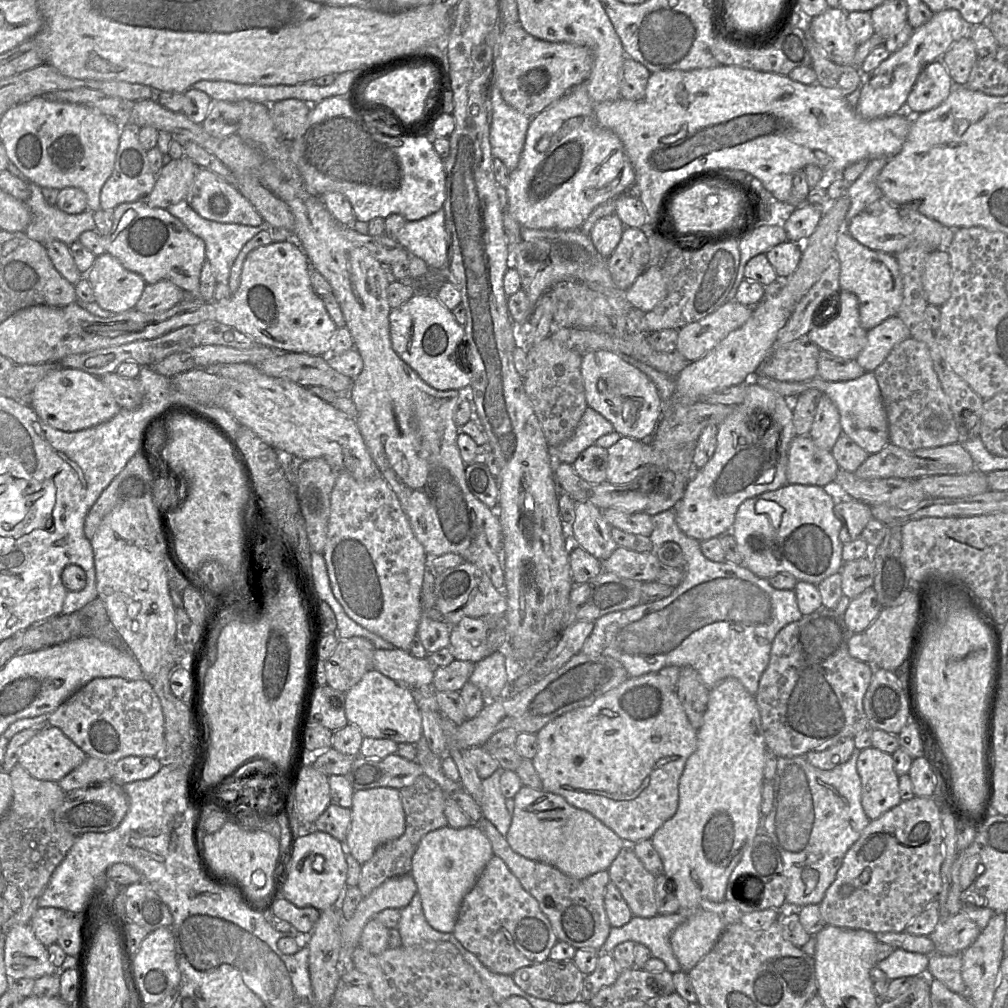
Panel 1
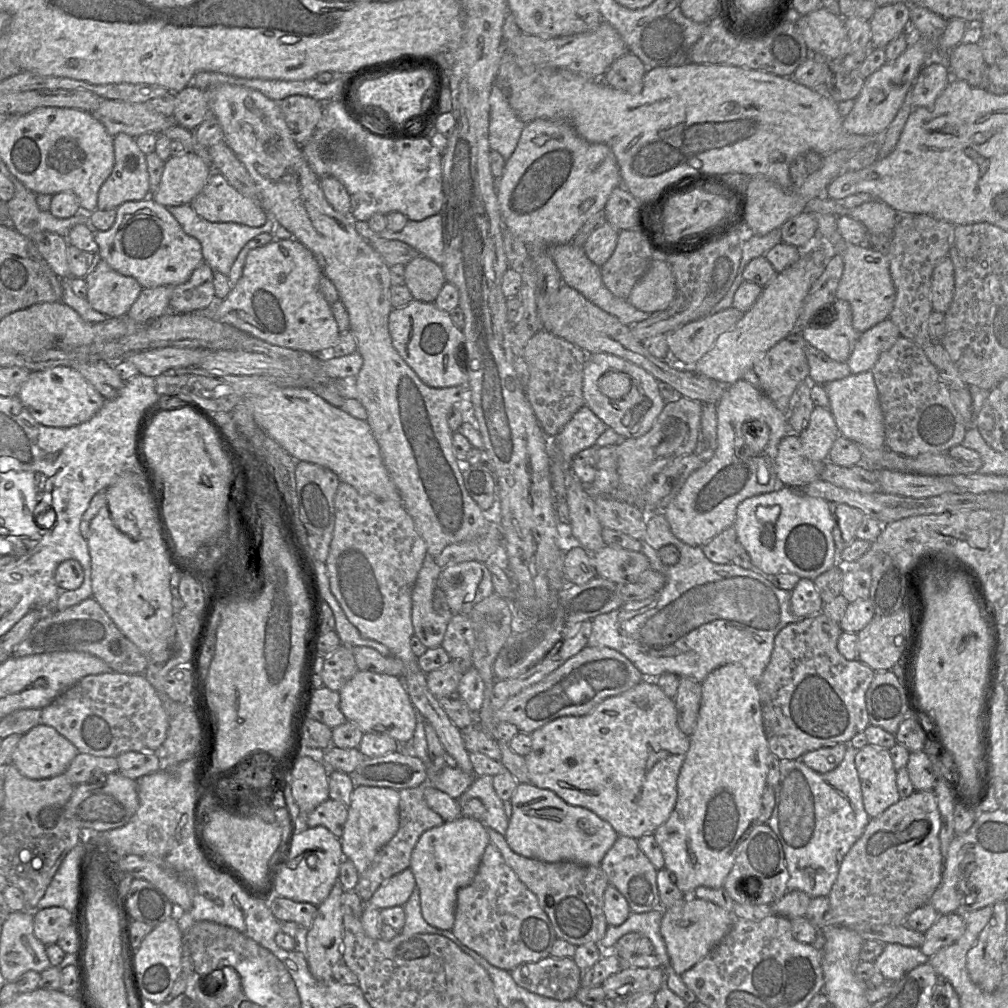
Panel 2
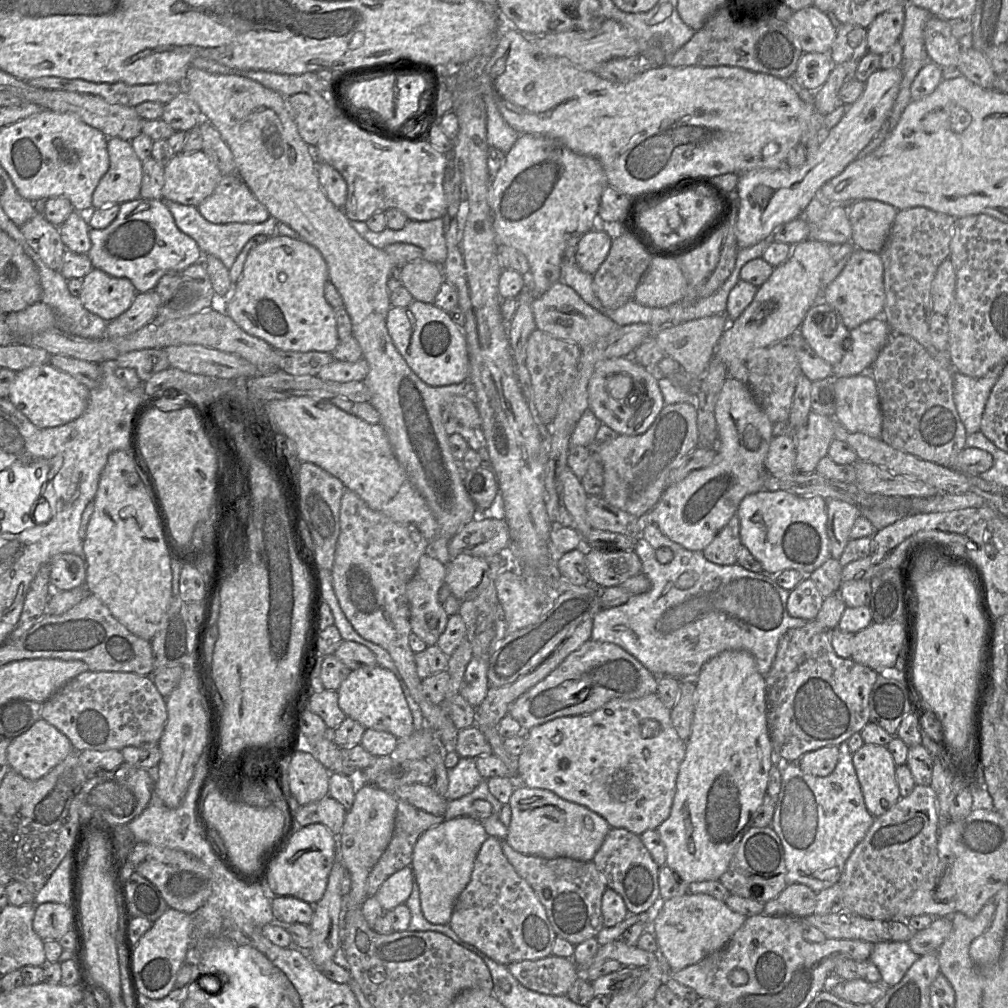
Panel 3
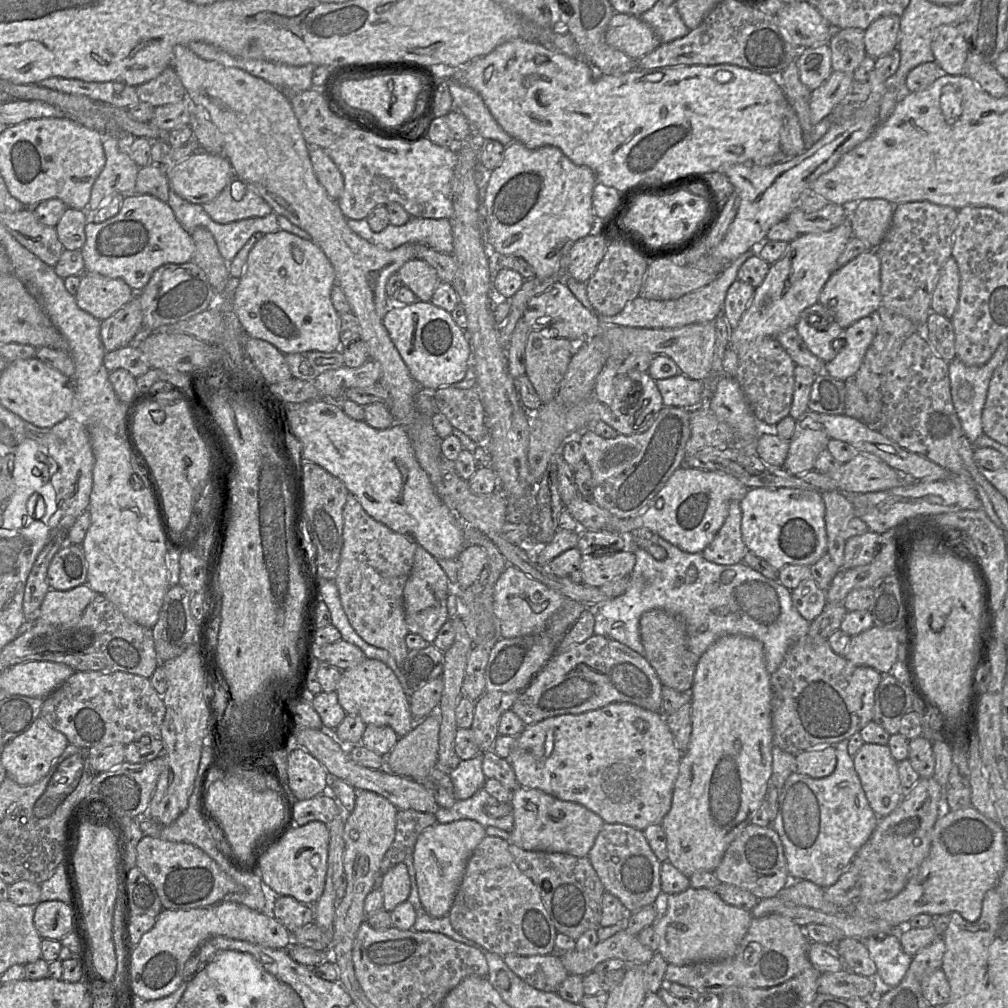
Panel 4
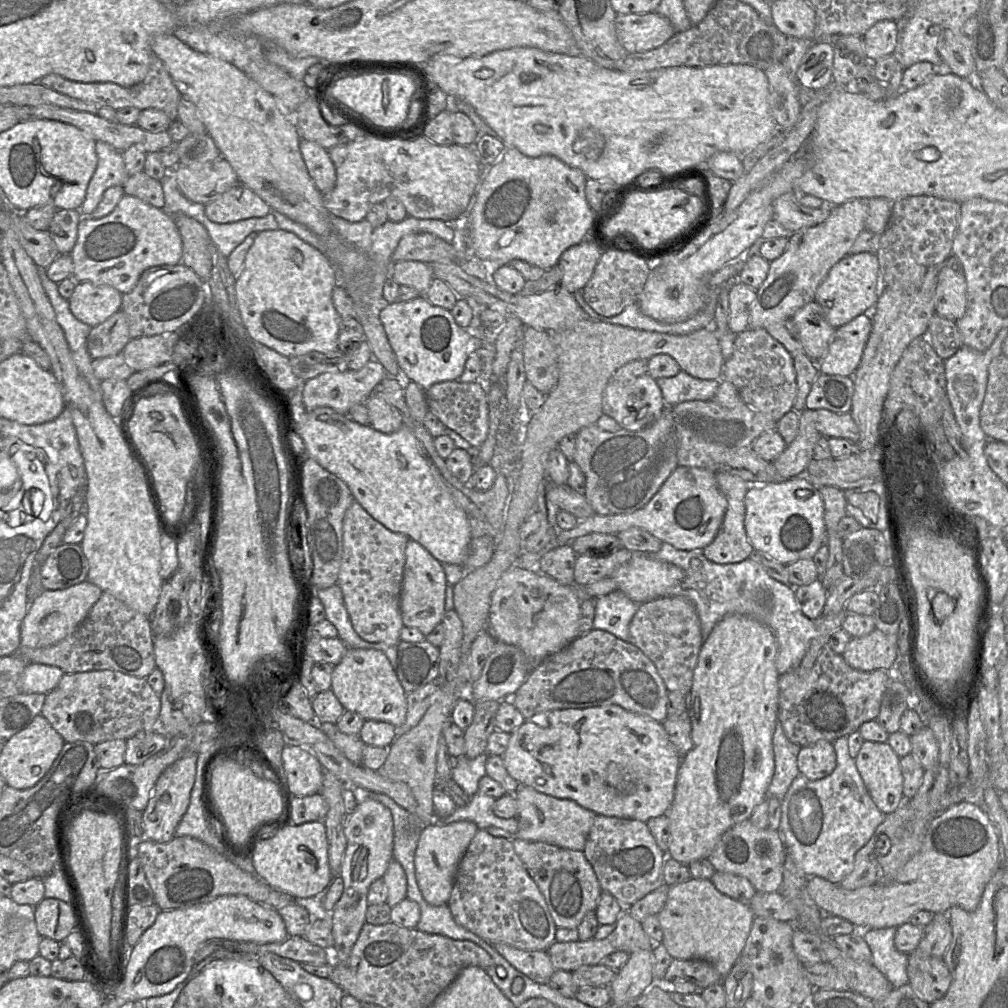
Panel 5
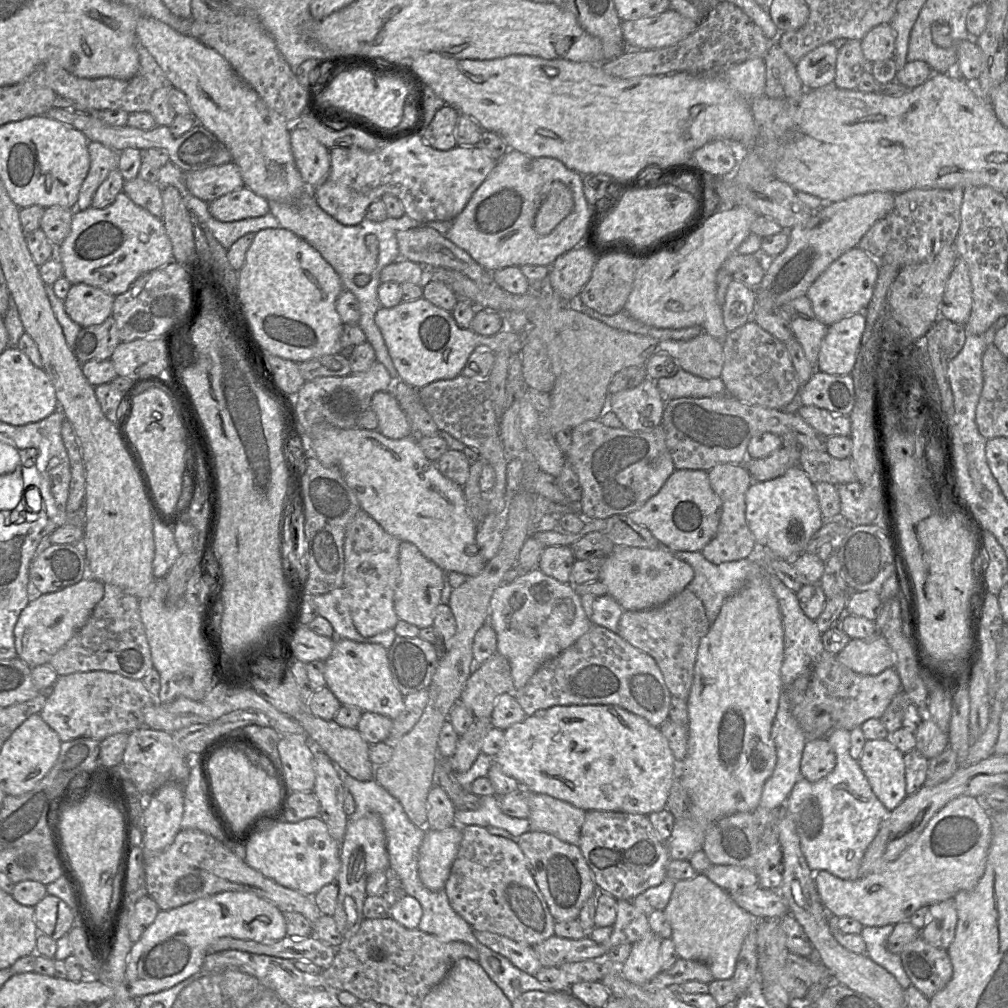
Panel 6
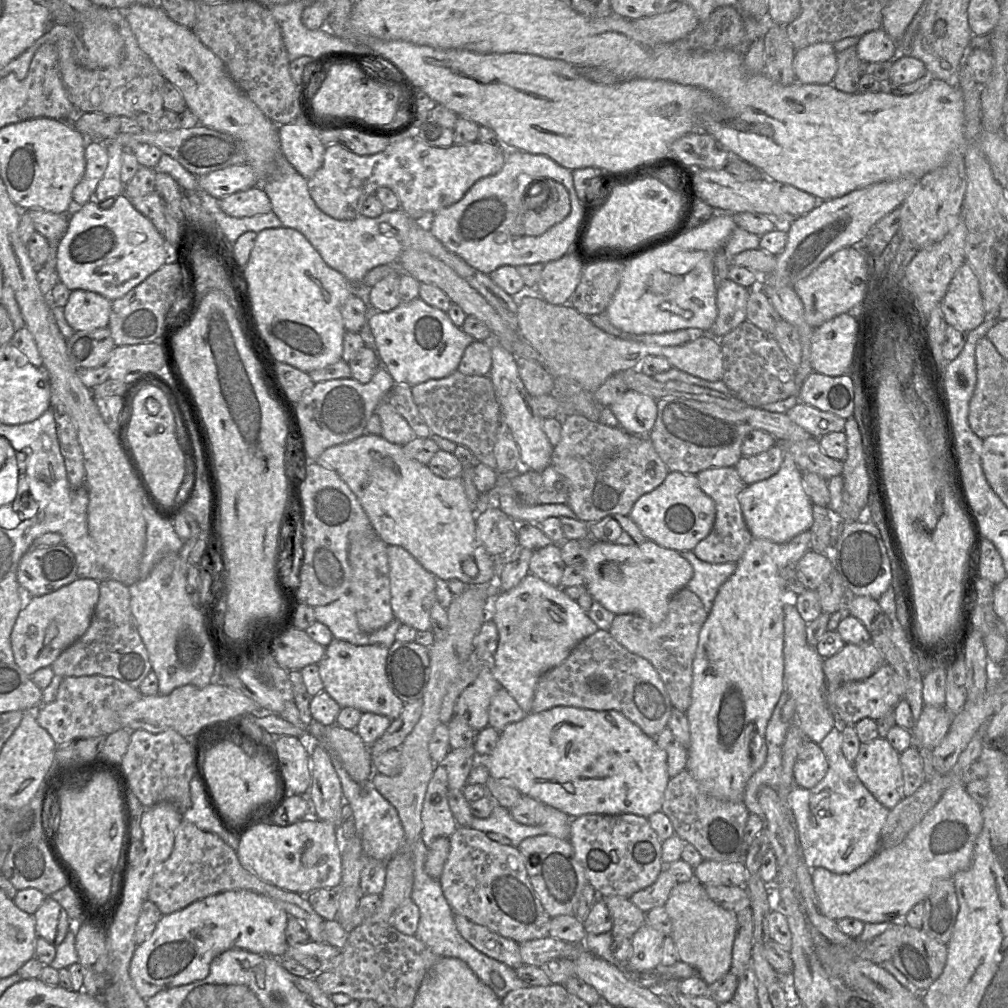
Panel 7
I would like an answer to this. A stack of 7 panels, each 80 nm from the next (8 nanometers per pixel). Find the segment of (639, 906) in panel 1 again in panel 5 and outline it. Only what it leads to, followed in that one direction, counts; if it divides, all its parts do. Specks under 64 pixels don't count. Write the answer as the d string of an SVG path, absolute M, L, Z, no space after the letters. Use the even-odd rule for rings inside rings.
M597 815L583 853L591 864L602 891L614 896L623 908L630 907L664 884L666 853L657 845L646 822Z

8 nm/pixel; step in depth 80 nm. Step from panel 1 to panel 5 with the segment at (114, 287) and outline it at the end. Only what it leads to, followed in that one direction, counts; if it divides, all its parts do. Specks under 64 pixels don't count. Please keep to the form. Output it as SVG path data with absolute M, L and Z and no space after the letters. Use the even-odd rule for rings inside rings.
M83 281L77 282L68 302L79 321L95 327L120 310L122 293L108 285Z

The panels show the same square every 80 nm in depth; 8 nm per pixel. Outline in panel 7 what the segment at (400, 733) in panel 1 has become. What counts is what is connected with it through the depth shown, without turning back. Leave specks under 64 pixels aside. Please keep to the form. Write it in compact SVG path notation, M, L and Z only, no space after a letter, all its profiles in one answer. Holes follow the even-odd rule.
M333 639L325 648L325 654L318 663L319 673L327 692L340 706L353 707L362 713L371 712L397 719L402 713L405 703L393 692L386 675L386 659L389 648L379 644L354 645L344 640Z

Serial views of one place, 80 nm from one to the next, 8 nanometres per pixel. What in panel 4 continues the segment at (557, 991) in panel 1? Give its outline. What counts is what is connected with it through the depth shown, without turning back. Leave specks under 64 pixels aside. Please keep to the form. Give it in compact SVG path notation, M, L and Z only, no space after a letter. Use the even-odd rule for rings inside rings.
M558 953L533 956L509 954L503 959L521 980L545 992L557 992L569 975Z

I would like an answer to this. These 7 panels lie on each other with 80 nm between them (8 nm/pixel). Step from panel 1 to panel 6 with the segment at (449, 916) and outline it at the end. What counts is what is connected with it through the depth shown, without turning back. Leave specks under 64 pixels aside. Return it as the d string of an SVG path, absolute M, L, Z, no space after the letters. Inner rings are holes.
M457 825L442 831L426 831L418 853L418 873L421 882L430 891L444 889L451 867L457 856L462 837L462 826Z

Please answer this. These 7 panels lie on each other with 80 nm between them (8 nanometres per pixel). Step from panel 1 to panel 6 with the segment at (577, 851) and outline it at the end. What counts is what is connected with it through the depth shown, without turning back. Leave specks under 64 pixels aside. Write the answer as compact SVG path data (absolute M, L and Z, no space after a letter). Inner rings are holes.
M520 784L518 791L524 794L530 808L527 819L531 832L547 833L563 842L579 846L586 817L584 810L549 795L533 793Z

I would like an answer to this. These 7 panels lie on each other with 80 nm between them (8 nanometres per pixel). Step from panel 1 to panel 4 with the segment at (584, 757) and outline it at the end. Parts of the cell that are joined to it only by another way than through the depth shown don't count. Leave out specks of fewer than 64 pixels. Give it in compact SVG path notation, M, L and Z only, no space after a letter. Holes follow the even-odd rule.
M611 703L597 710L582 714L559 715L546 718L535 724L525 725L516 738L515 746L508 757L508 761L519 786L543 791L559 800L578 803L597 814L603 819L604 823L624 824L643 831L650 825L661 824L664 816L670 810L674 784L679 773L682 755L683 752L676 746L673 735L666 724L665 716L662 713L652 712L630 703Z

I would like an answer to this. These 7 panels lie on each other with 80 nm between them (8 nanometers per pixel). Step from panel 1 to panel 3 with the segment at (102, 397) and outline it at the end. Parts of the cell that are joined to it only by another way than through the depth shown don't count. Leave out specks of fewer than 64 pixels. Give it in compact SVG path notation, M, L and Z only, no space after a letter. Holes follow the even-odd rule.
M43 364L17 372L7 399L36 427L53 428L80 417L87 407L89 393L90 390L71 375Z

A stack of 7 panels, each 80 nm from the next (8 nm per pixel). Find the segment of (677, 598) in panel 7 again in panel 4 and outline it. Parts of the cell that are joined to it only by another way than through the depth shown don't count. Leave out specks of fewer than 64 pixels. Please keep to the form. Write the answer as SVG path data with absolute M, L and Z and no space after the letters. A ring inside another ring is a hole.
M651 609L644 612L639 622L644 657L659 677L662 685L688 694L693 685L694 673L699 657L688 648L688 639L683 621L662 609Z

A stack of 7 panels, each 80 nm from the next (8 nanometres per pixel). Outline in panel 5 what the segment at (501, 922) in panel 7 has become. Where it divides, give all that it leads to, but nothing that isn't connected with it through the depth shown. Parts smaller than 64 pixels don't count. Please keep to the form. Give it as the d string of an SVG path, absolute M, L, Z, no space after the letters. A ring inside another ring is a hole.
M478 829L457 869L448 907L455 922L491 945L503 943L526 951L546 951L555 942L556 925L536 883L516 854L513 842Z

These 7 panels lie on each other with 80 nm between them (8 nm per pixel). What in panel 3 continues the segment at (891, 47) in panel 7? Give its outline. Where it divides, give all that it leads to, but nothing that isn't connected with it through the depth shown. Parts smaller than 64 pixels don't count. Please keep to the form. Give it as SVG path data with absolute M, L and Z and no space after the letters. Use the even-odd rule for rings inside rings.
M896 6L877 15L867 28L868 51L882 55L899 41L904 18L904 6Z

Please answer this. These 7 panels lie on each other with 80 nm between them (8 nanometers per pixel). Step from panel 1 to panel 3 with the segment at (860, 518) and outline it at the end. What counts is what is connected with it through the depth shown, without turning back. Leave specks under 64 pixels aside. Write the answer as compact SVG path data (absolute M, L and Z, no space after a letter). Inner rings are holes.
M825 499L827 506L827 534L830 540L831 558L839 560L849 538L855 520L861 516L860 509L847 502Z

